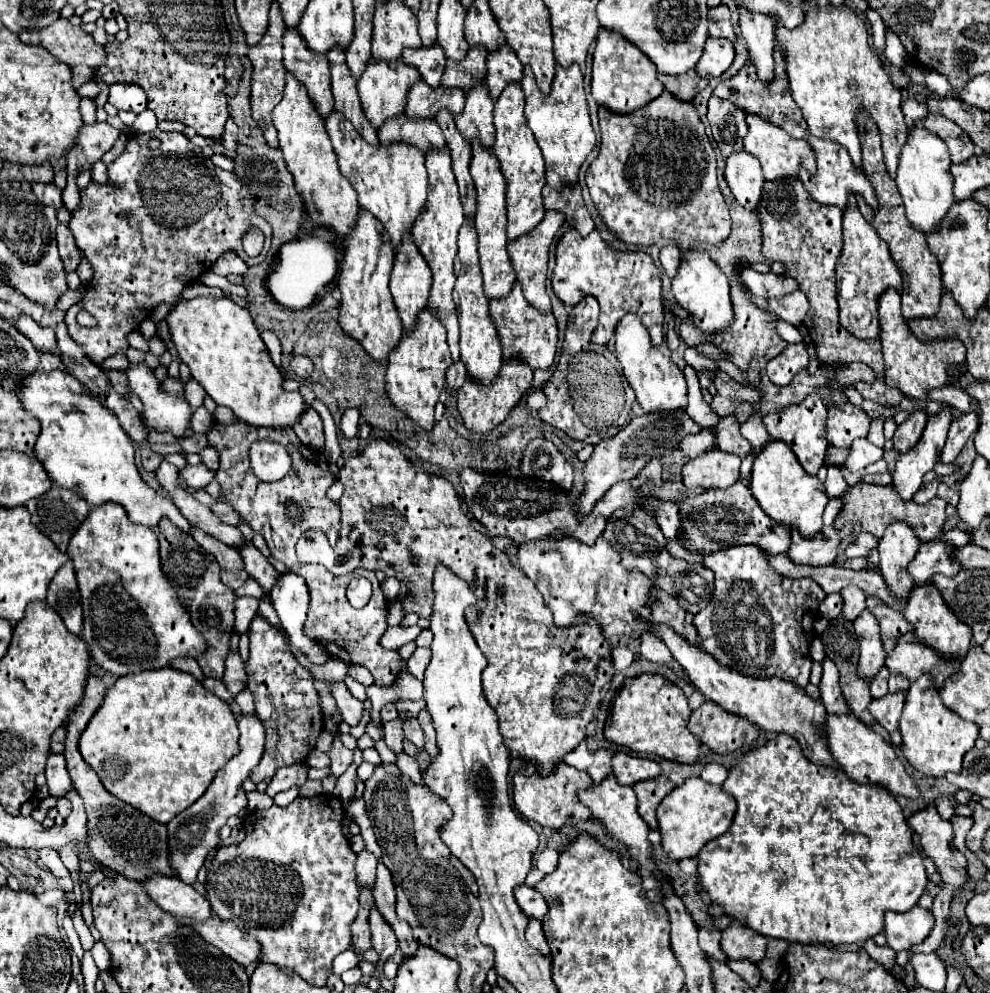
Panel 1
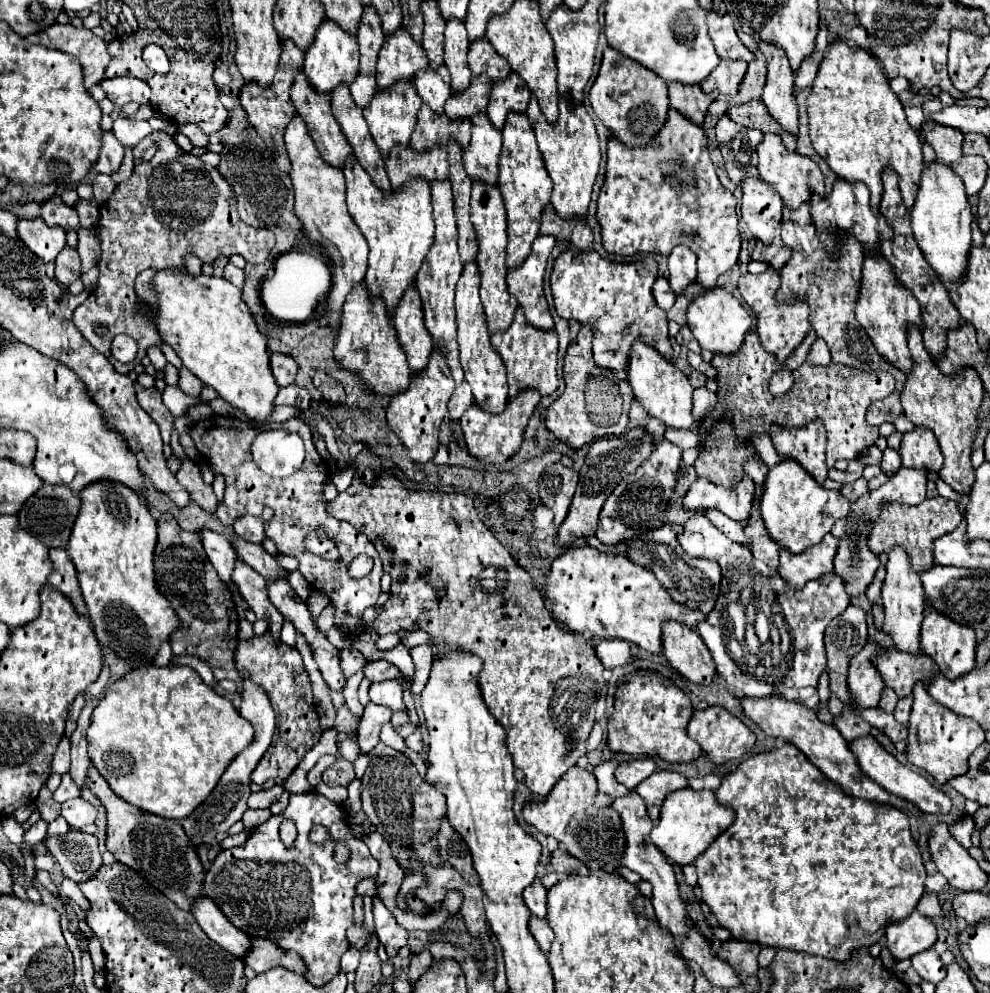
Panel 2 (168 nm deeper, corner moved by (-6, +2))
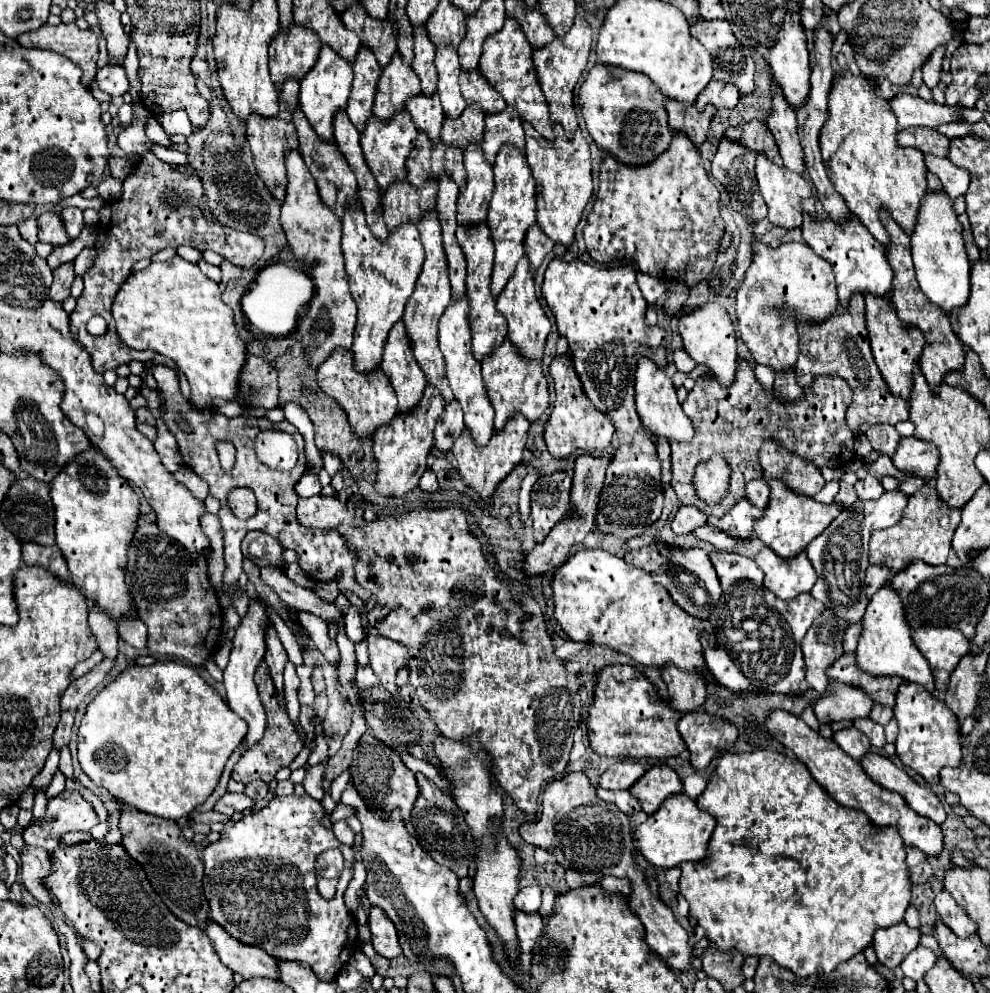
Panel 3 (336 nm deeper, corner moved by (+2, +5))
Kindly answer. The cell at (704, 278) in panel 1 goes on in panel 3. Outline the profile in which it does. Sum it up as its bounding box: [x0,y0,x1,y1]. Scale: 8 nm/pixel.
[678,301,736,385]

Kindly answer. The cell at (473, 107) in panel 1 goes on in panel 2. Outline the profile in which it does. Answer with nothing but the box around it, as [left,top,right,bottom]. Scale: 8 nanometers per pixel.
[464,114,502,184]

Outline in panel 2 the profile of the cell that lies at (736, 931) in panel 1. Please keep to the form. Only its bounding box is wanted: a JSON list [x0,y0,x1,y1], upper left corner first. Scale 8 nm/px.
[716,940,760,974]

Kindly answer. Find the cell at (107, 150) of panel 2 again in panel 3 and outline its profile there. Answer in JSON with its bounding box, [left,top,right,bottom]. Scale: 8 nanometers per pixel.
[108,157,134,181]

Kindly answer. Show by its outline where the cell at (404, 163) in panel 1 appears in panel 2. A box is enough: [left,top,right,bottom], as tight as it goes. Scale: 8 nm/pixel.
[344,156,434,314]

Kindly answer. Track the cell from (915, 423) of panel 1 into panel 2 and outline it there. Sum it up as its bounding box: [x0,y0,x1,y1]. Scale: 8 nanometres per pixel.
[900,428,944,472]

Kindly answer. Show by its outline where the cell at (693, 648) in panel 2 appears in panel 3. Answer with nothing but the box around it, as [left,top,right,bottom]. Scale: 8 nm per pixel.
[662,663,706,711]

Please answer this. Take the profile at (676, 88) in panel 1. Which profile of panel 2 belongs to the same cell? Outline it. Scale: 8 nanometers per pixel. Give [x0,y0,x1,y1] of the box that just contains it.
[668,82,716,126]

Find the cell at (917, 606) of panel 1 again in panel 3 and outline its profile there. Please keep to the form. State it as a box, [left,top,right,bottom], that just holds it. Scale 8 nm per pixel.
[912,625,970,693]

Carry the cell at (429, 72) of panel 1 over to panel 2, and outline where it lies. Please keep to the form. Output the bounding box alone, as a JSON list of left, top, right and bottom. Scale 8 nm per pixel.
[414,66,452,114]

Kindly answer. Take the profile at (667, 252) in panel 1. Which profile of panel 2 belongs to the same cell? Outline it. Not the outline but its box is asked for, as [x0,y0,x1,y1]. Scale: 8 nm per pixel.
[668,246,696,296]

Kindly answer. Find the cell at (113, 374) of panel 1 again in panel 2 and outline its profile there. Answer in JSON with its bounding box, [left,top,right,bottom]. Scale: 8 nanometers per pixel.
[136,384,172,442]

